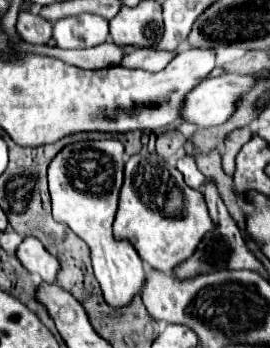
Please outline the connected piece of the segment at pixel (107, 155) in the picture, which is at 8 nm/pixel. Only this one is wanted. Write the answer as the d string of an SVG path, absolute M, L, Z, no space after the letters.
M117 139L71 143L53 157L53 161L49 163L47 175L49 175L49 193L51 193L51 203L53 203L53 219L69 225L89 245L93 271L103 289L105 301L109 305L127 305L127 301L131 301L131 297L141 291L143 281L145 281L145 271L143 271L143 263L135 247L127 239L115 239L113 229L111 229L113 217L117 211L119 189L123 183L123 143Z

